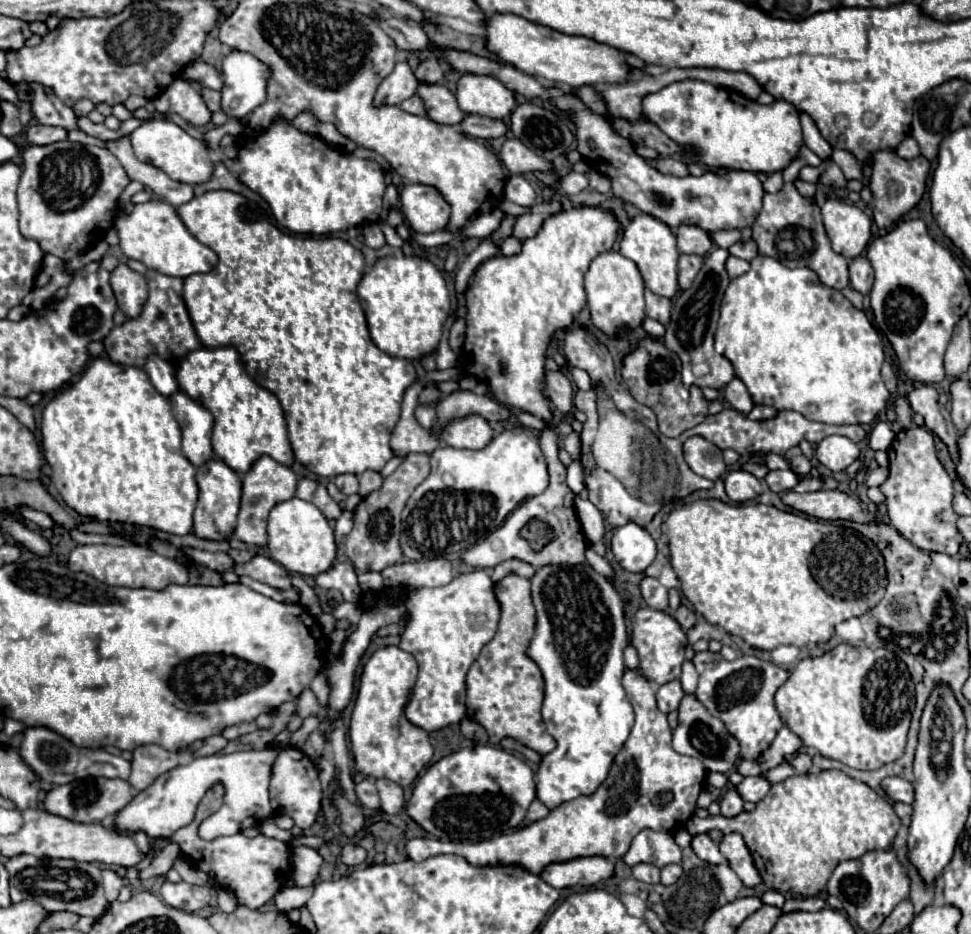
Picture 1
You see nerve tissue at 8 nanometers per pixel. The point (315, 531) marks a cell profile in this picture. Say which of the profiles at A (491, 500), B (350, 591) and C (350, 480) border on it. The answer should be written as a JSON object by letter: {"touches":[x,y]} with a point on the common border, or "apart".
{"A":"apart","B":{"touches":[327,569]},"C":"apart"}

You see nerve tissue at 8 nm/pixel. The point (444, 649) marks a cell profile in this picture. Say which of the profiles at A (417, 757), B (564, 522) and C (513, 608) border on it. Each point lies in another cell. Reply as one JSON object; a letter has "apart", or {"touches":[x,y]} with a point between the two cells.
{"A":{"touches":[412,690]},"B":{"touches":[478,568]},"C":{"touches":[482,648]}}

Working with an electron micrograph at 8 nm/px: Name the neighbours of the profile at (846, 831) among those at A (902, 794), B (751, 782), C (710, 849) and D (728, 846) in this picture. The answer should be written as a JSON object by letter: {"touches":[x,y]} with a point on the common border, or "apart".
{"A":{"touches":[885,796]},"B":{"touches":[766,794]},"C":{"touches":[702,833]},"D":{"touches":[748,849]}}

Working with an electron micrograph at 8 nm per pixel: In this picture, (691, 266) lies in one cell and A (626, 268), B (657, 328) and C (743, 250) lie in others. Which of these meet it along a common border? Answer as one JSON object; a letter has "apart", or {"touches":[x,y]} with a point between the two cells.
{"A":"apart","B":"apart","C":"apart"}

